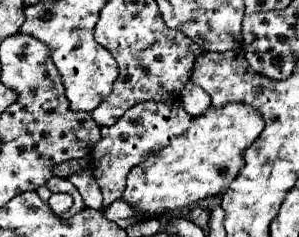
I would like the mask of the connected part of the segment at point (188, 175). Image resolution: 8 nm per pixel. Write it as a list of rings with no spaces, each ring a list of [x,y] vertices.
[[[230,102],[222,108],[210,106],[206,114],[192,120],[192,132],[184,132],[180,138],[170,140],[164,150],[148,156],[140,166],[130,170],[122,200],[138,212],[164,210],[172,214],[174,210],[188,208],[204,198],[220,196],[242,170],[242,152],[260,136],[262,130],[262,114],[244,102]]]

